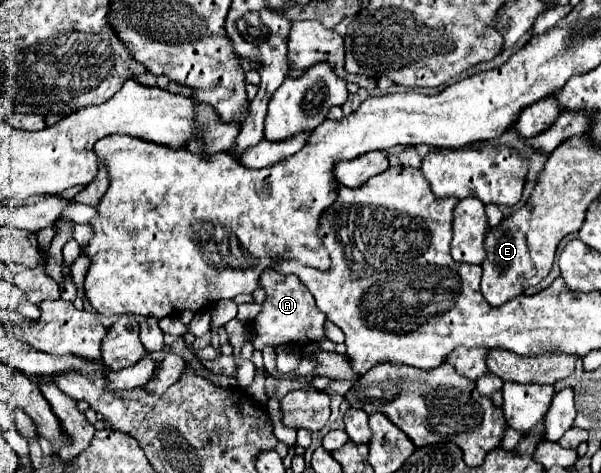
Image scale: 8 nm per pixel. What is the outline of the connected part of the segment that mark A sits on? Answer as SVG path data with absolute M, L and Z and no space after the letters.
M267 268L261 274L261 288L265 290L265 300L261 312L253 318L253 348L263 350L265 346L293 346L301 348L305 342L319 342L325 338L327 316L317 308L311 292L295 274L279 274L273 268Z

